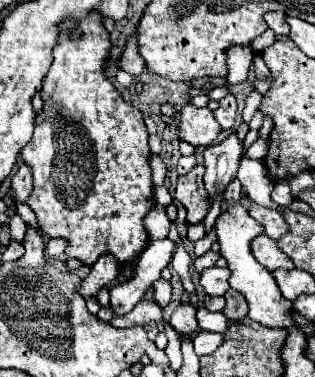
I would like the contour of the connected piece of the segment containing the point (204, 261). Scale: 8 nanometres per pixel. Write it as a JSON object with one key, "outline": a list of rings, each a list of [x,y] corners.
{"outline":[[[210,250],[204,255],[196,258],[194,261],[194,266],[197,269],[198,273],[201,274],[203,269],[214,266],[220,257],[221,254],[219,252]]]}

